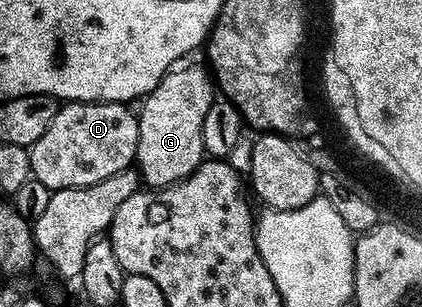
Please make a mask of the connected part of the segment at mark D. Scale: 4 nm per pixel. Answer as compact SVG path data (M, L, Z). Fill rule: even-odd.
M65 102L43 138L29 148L32 179L50 190L86 188L125 172L137 159L137 116L121 102Z

